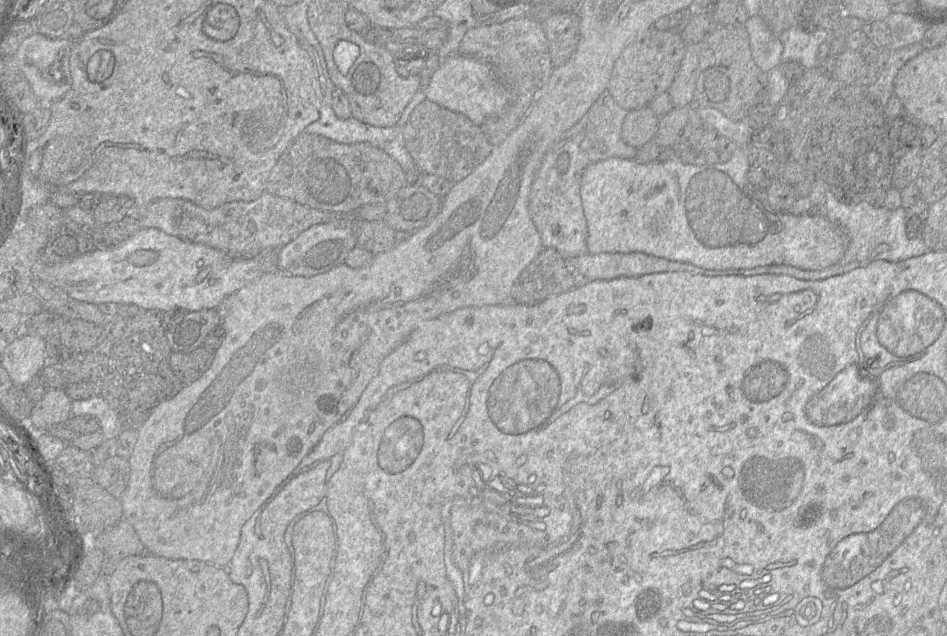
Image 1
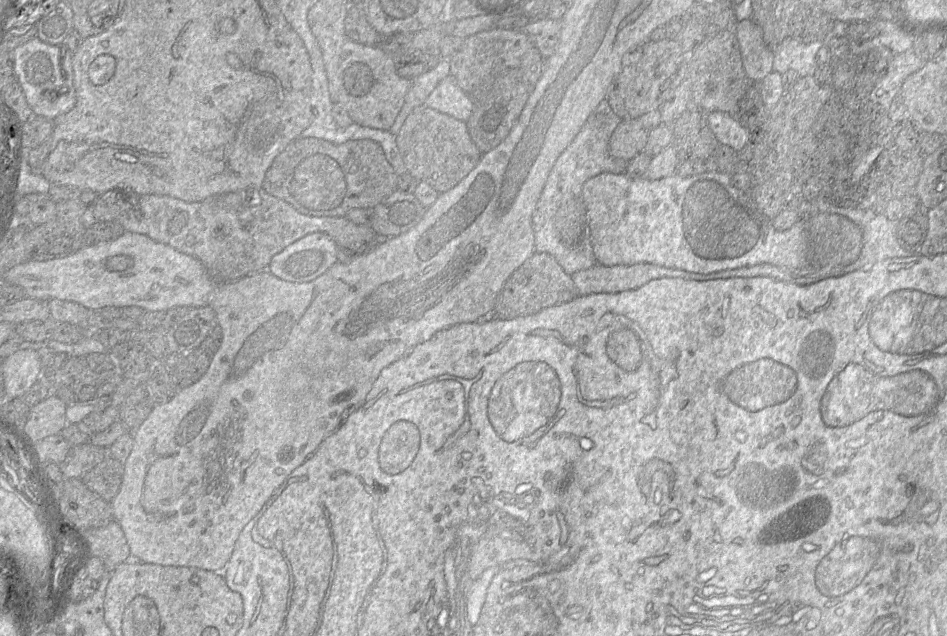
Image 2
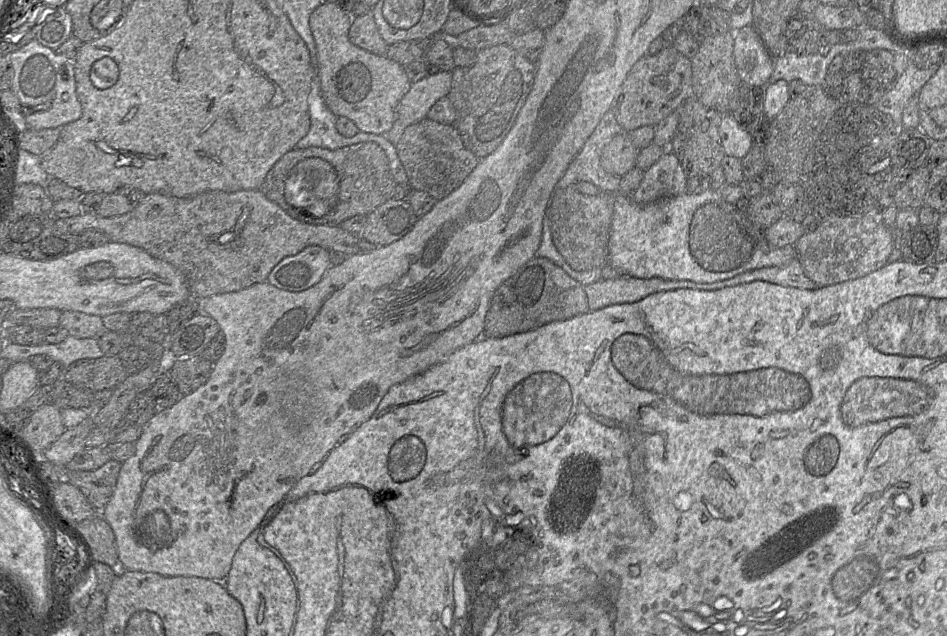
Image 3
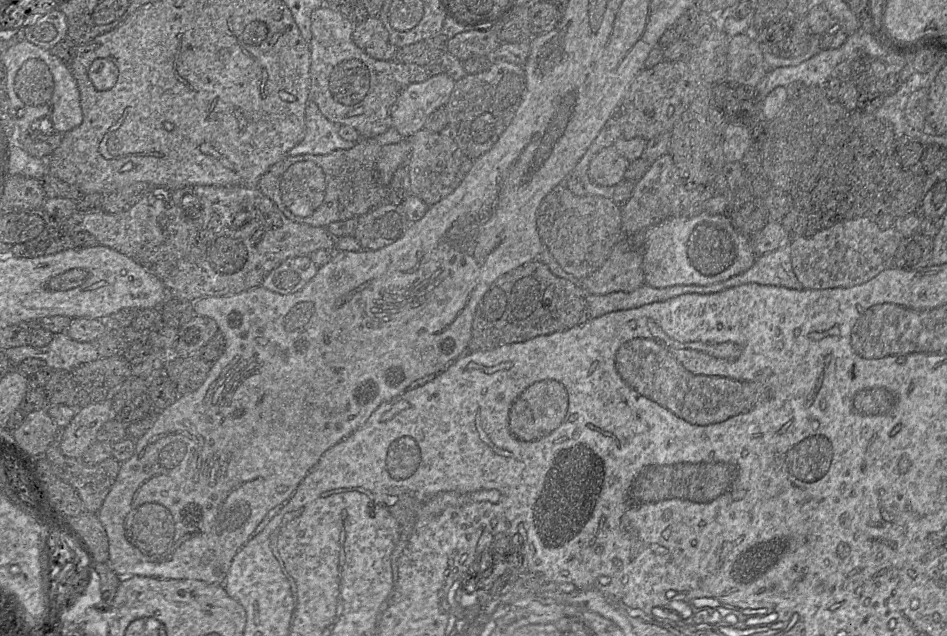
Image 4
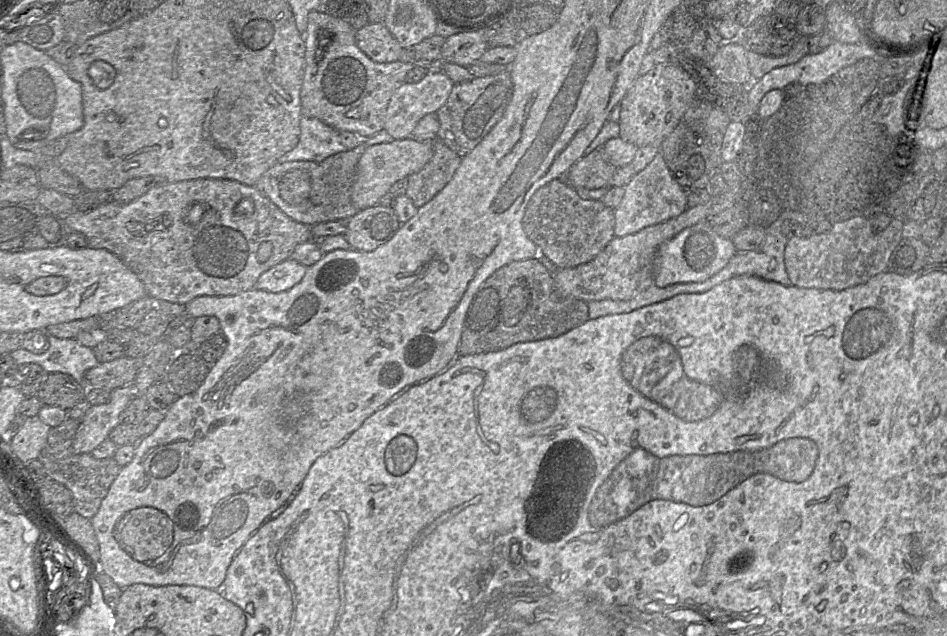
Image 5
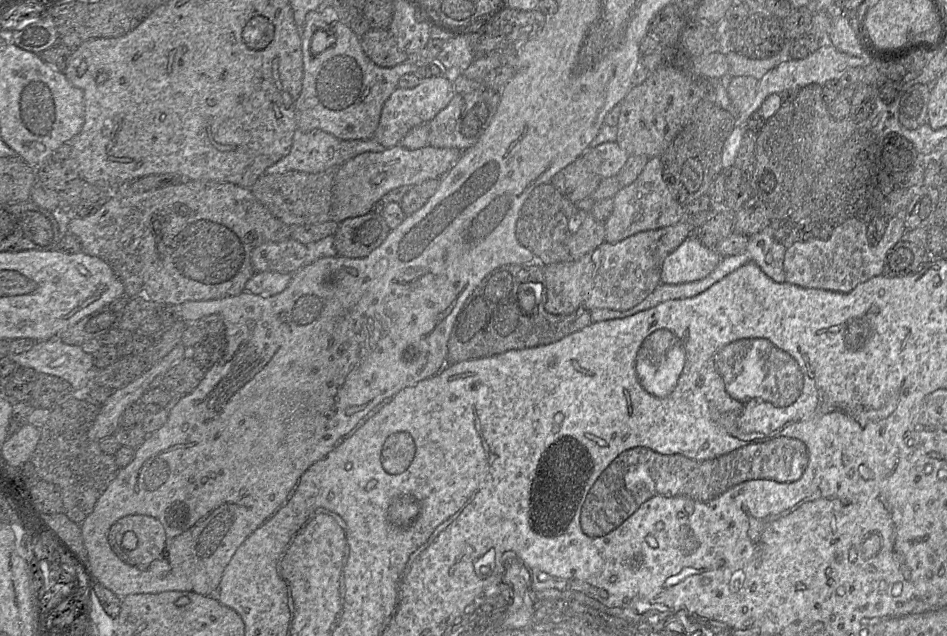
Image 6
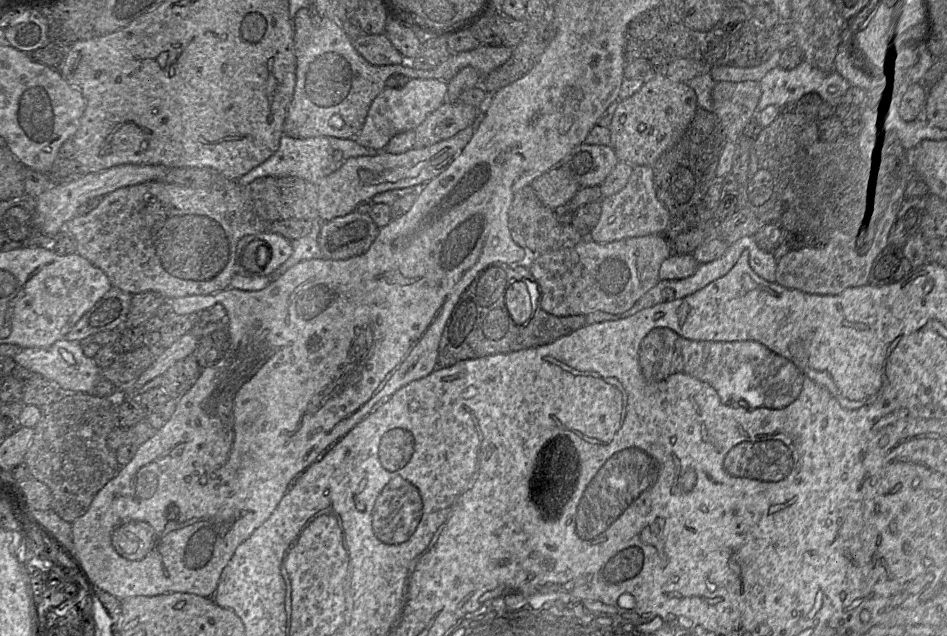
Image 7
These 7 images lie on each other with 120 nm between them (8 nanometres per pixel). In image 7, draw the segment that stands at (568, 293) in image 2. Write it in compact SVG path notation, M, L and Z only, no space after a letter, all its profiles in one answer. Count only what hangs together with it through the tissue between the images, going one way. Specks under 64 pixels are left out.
M495 263L485 268L460 297L442 333L437 368L543 346L587 325L584 315L556 316L544 311L540 296L529 267Z

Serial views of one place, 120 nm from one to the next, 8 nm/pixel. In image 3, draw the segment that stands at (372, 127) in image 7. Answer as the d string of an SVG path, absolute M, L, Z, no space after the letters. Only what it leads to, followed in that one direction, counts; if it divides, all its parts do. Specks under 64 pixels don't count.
M440 70L411 83L409 90L399 102L397 119L406 127L423 120L431 107L449 94L451 80L452 72Z

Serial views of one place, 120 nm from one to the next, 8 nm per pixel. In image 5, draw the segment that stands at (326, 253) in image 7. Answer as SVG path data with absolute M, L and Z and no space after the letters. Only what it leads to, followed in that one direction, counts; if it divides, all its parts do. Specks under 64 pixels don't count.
M376 204L358 211L347 221L343 234L350 249L370 252L386 244L400 228L394 209Z

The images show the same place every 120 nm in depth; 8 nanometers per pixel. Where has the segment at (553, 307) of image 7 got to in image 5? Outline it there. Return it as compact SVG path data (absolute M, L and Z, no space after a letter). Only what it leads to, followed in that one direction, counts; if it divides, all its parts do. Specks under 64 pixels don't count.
M711 201L687 208L678 217L646 227L637 233L614 237L591 261L572 268L560 268L554 275L555 288L561 297L587 301L630 300L654 285L655 257L660 246L684 229L712 217Z

